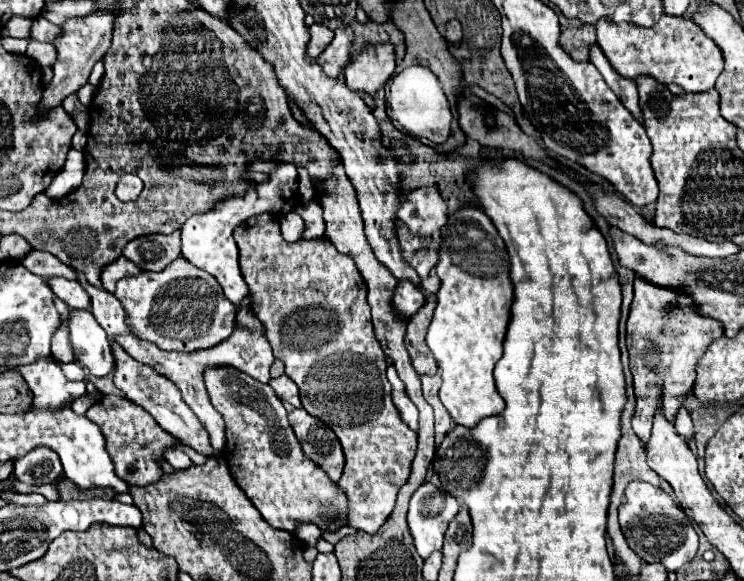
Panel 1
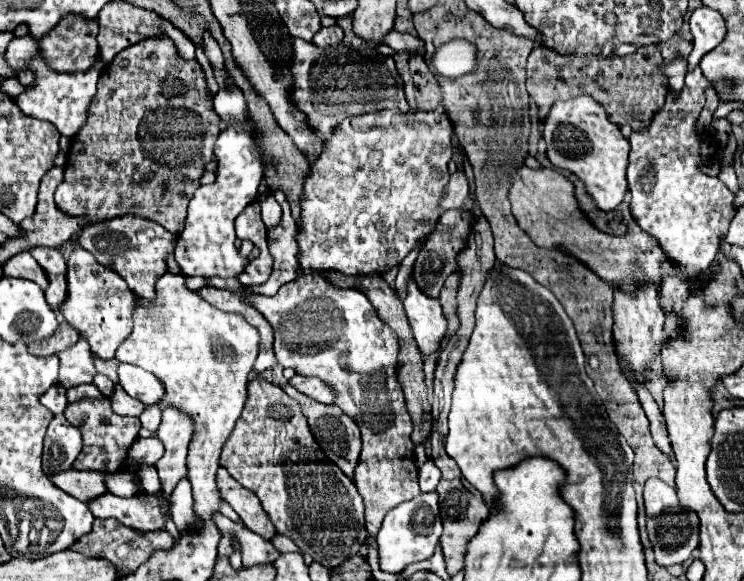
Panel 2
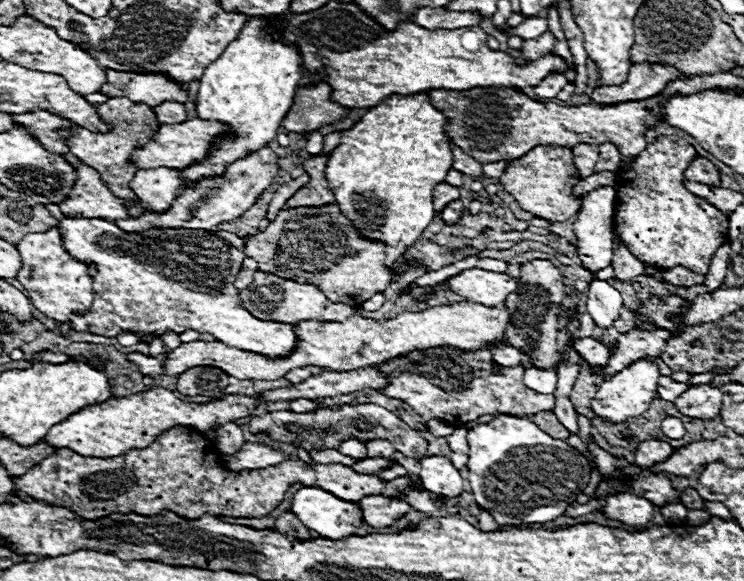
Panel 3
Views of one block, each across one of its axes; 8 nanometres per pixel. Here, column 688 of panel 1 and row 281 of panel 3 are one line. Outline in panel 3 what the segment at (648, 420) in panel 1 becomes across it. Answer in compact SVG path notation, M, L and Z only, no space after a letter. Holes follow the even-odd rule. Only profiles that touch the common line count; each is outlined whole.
M338 204L320 208L288 208L268 224L266 230L244 238L244 252L258 262L258 270L278 274L294 282L308 282L324 290L332 302L360 308L370 296L384 292L402 274L384 266L384 244L360 240Z

